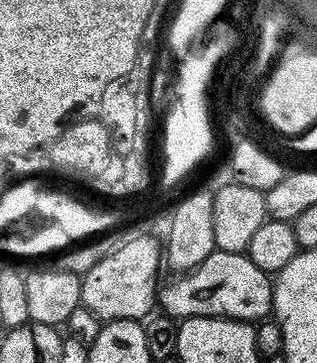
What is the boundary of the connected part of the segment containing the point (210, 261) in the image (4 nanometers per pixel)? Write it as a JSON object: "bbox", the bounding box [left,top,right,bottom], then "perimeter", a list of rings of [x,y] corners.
{"bbox":[158,249,273,324],"perimeter":[[[215,249],[193,270],[172,279],[173,282],[158,294],[159,305],[164,305],[163,313],[169,318],[233,318],[256,324],[272,314],[273,279],[258,268],[247,253],[231,254]]]}

